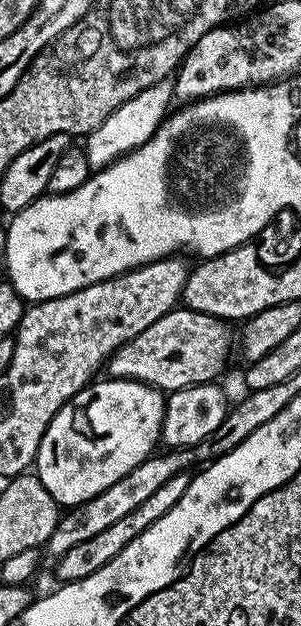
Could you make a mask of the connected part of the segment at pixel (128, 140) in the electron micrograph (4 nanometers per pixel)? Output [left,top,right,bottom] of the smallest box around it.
[84,77,174,170]

